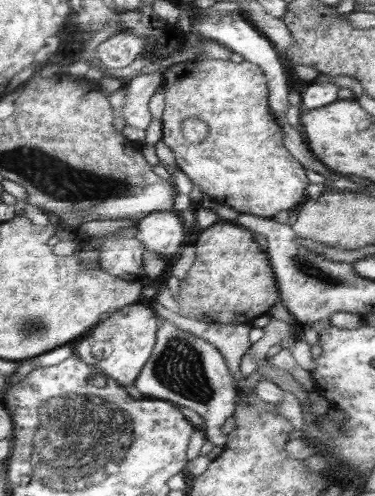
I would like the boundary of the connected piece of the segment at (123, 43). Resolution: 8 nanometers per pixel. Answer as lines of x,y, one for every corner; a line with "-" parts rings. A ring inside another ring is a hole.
122,31
98,47
97,56
104,68
128,67
136,55
147,51
147,39

